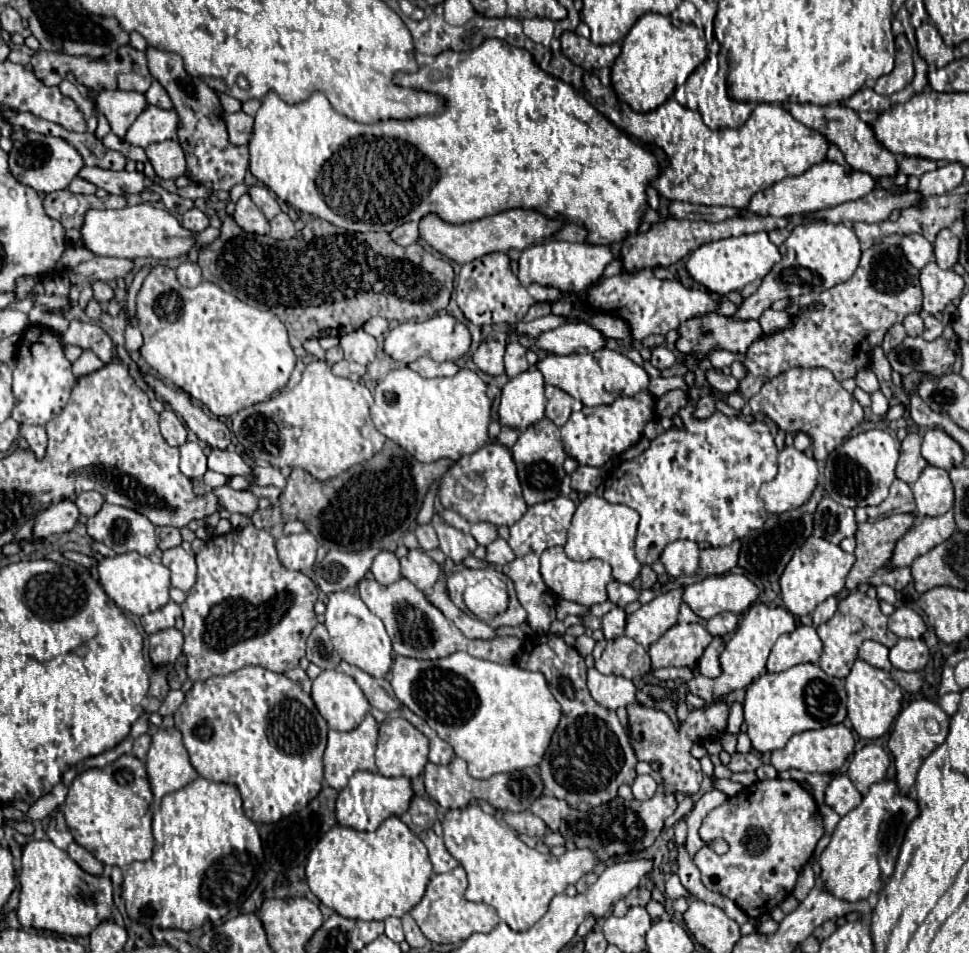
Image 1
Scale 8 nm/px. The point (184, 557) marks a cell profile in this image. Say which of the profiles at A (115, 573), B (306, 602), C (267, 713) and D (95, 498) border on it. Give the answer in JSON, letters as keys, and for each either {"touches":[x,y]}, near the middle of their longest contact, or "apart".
{"A":{"touches":[168,569]},"B":{"touches":[196,573]},"C":"apart","D":"apart"}

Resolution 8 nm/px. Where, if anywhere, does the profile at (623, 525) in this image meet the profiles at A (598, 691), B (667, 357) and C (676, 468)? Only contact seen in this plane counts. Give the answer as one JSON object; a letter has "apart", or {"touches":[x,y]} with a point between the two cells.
{"A":"apart","B":"apart","C":{"touches":[637,525]}}

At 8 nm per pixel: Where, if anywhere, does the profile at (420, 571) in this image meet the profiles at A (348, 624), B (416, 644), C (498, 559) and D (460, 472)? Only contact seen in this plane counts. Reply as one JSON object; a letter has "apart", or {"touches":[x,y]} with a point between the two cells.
{"A":"apart","B":{"touches":[414,584]},"C":"apart","D":"apart"}

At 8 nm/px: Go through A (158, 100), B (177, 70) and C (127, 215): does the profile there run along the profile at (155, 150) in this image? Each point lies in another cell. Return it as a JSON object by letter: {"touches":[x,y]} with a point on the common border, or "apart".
{"A":"apart","B":{"touches":[184,155]},"C":"apart"}

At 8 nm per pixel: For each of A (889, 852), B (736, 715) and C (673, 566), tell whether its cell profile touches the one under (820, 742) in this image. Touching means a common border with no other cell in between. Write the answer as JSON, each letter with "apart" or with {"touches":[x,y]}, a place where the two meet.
{"A":"apart","B":"apart","C":"apart"}

